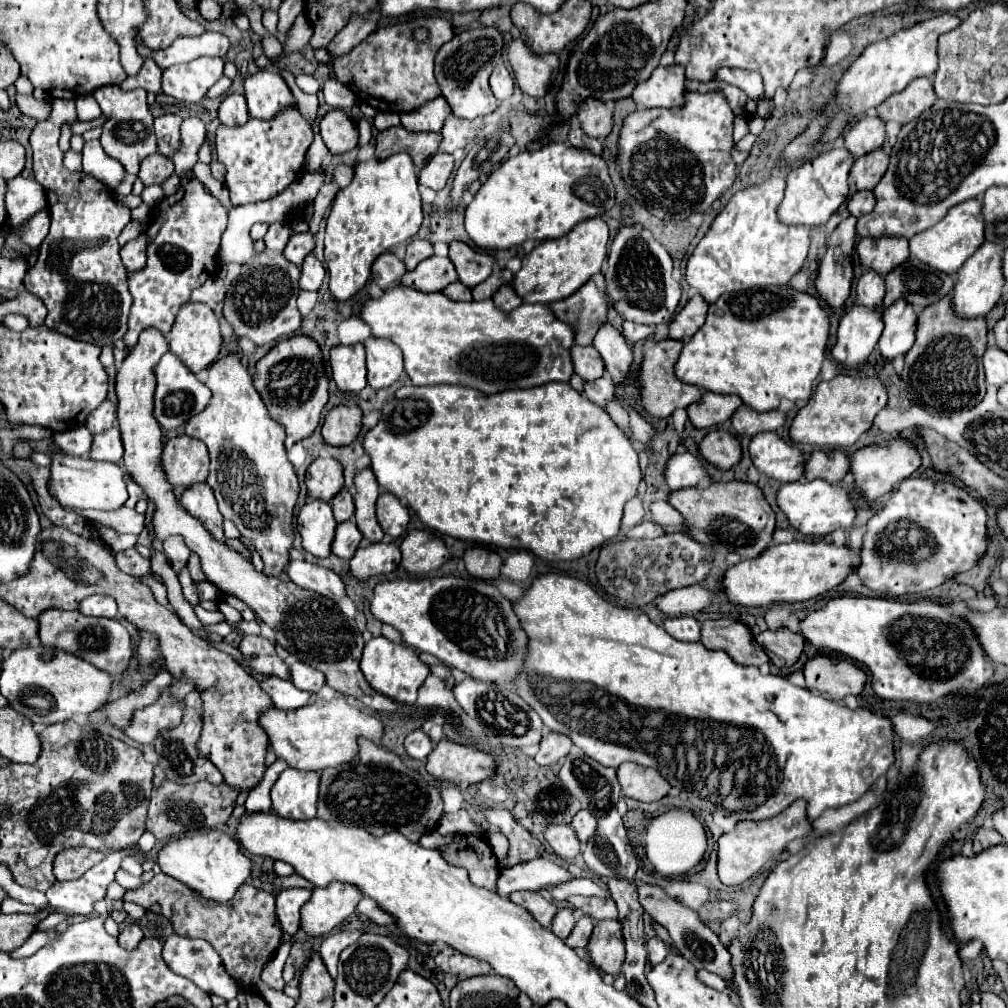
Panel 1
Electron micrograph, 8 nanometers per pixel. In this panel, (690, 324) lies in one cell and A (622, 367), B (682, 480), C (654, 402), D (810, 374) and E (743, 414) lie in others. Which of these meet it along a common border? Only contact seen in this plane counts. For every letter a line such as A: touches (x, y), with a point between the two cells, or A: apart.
A: apart
B: apart
C: touches (676, 340)
D: touches (700, 326)
E: apart

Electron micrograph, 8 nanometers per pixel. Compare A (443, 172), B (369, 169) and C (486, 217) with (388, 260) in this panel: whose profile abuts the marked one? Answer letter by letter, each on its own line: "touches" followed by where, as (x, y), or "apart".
A: apart
B: touches (375, 259)
C: apart

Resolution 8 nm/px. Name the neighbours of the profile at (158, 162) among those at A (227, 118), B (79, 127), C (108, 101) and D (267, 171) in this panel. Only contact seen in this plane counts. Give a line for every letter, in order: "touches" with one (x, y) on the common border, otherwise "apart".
A: apart
B: apart
C: touches (142, 160)
D: apart

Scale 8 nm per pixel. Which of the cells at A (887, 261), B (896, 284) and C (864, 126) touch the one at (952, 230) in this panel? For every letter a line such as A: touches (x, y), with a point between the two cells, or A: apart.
A: touches (908, 248)
B: touches (930, 266)
C: apart

